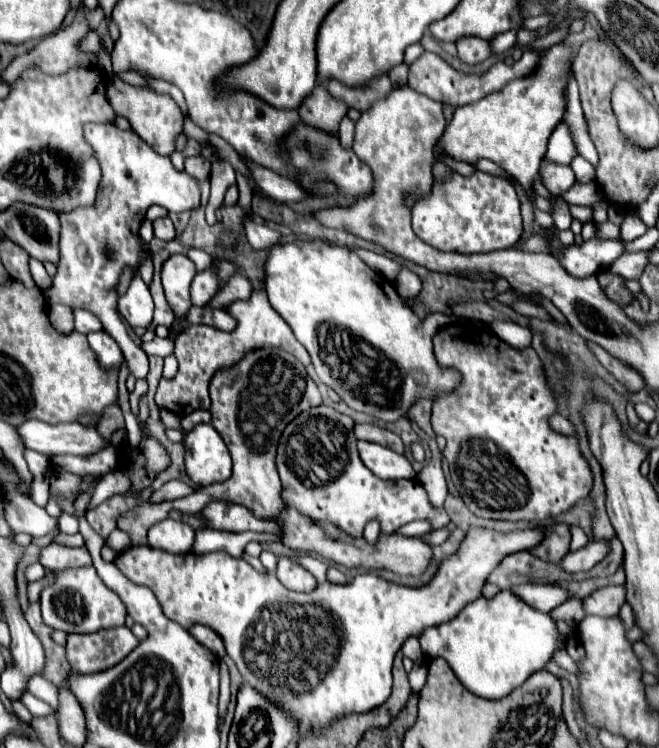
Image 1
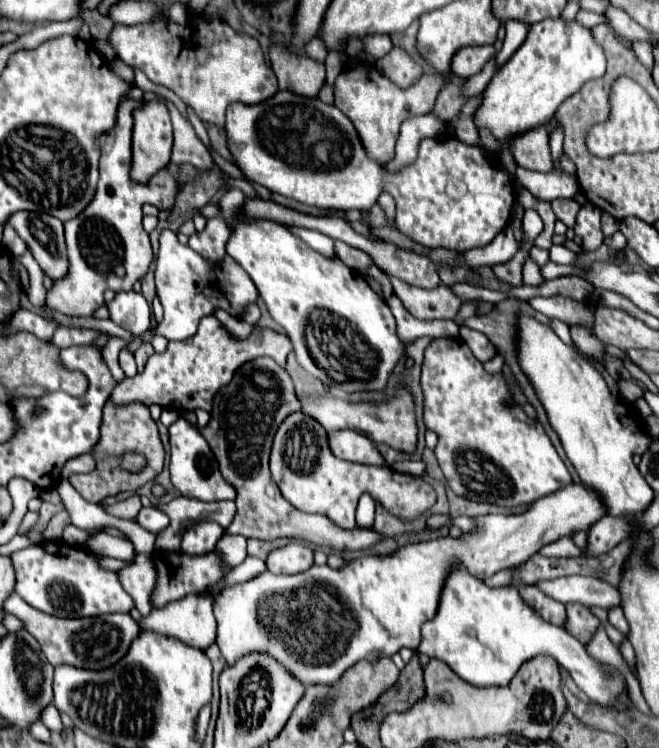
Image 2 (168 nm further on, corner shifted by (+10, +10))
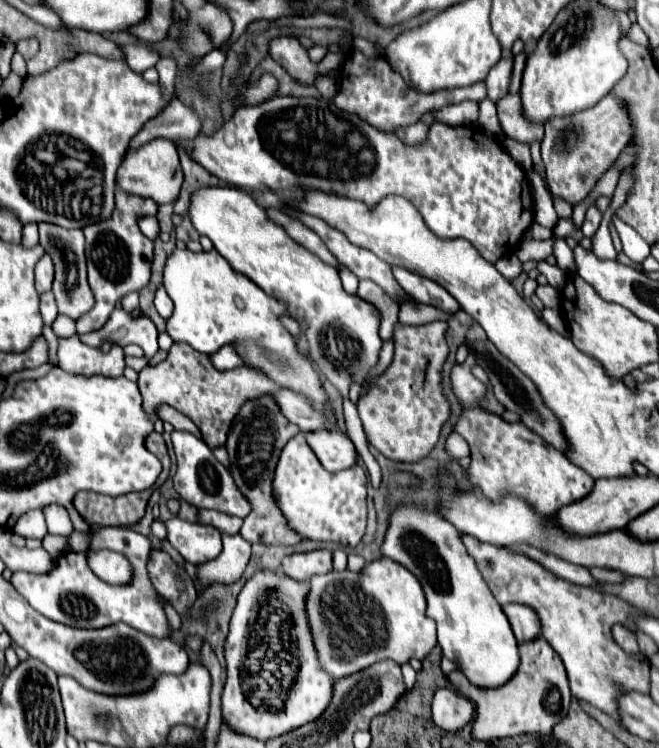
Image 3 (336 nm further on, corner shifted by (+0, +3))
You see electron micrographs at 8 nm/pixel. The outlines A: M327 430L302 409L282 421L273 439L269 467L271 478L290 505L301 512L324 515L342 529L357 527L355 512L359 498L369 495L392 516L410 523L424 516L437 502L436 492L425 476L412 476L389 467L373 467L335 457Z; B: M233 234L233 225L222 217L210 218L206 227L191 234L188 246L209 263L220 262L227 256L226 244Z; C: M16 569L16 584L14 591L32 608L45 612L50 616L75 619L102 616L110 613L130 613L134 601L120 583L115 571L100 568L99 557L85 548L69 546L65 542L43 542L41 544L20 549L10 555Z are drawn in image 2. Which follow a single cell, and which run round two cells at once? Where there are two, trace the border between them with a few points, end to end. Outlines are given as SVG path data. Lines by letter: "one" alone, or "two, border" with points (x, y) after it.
A: one
B: one
C: one

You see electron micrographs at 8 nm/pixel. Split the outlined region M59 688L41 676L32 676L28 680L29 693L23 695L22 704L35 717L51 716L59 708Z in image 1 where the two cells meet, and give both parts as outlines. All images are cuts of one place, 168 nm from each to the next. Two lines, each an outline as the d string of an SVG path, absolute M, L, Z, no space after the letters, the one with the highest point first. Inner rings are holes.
M32 676L28 680L28 691L39 700L46 702L55 712L59 708L59 688L41 676Z
M30 693L23 695L21 701L34 717L41 716L42 718L46 718L46 716L51 716L50 714L54 714L55 712L46 702L39 700Z

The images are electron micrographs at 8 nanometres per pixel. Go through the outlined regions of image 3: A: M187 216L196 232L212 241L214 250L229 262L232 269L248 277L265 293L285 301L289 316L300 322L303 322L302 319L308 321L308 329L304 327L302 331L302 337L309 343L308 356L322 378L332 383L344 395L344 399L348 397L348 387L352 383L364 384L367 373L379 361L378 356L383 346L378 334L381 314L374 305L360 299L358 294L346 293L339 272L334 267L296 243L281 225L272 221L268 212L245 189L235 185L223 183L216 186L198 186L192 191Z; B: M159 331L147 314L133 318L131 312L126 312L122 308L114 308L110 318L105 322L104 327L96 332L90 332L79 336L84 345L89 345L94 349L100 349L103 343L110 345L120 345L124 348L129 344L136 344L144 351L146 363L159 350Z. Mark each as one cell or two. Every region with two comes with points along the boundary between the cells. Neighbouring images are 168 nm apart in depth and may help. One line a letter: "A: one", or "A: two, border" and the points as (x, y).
A: one
B: one

